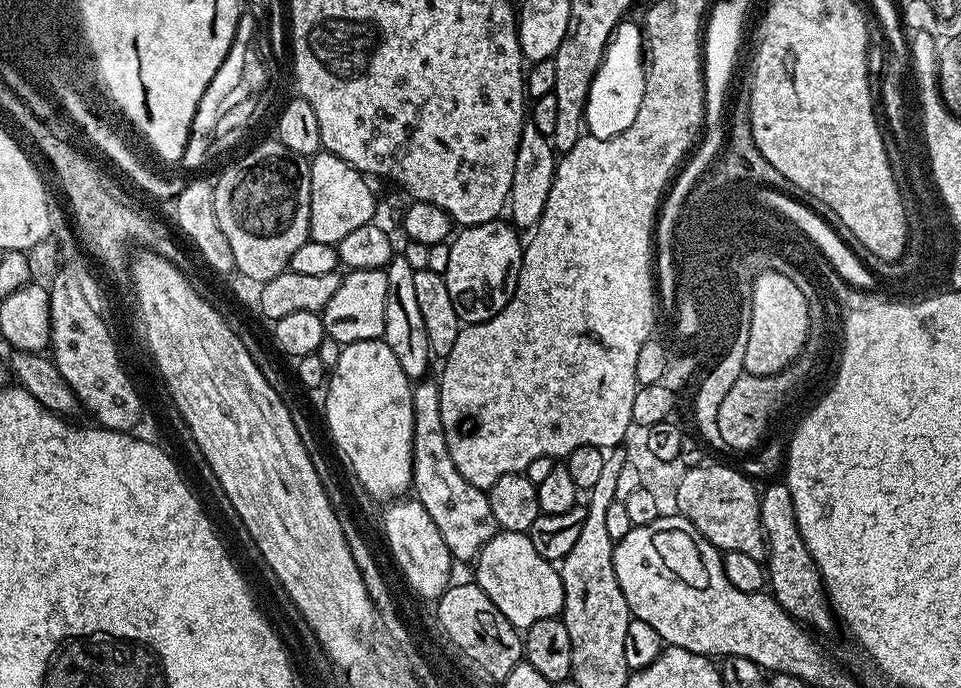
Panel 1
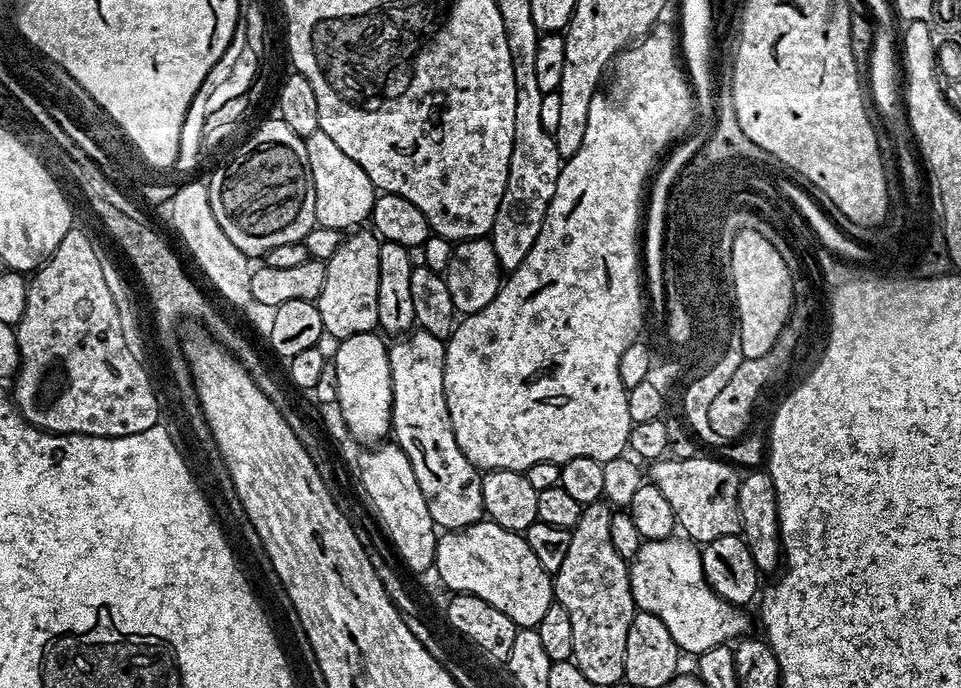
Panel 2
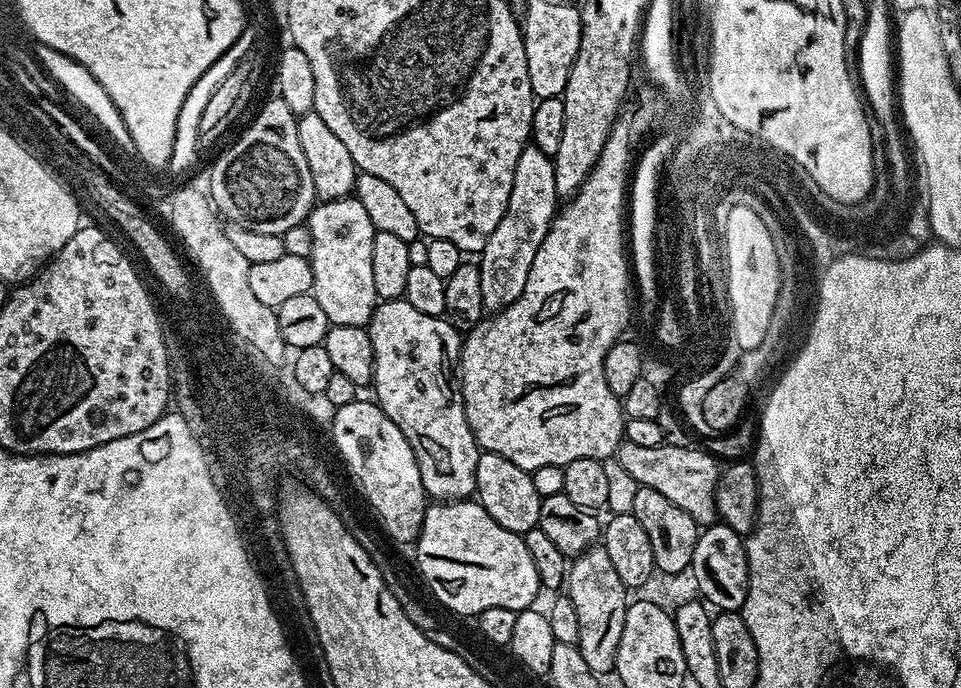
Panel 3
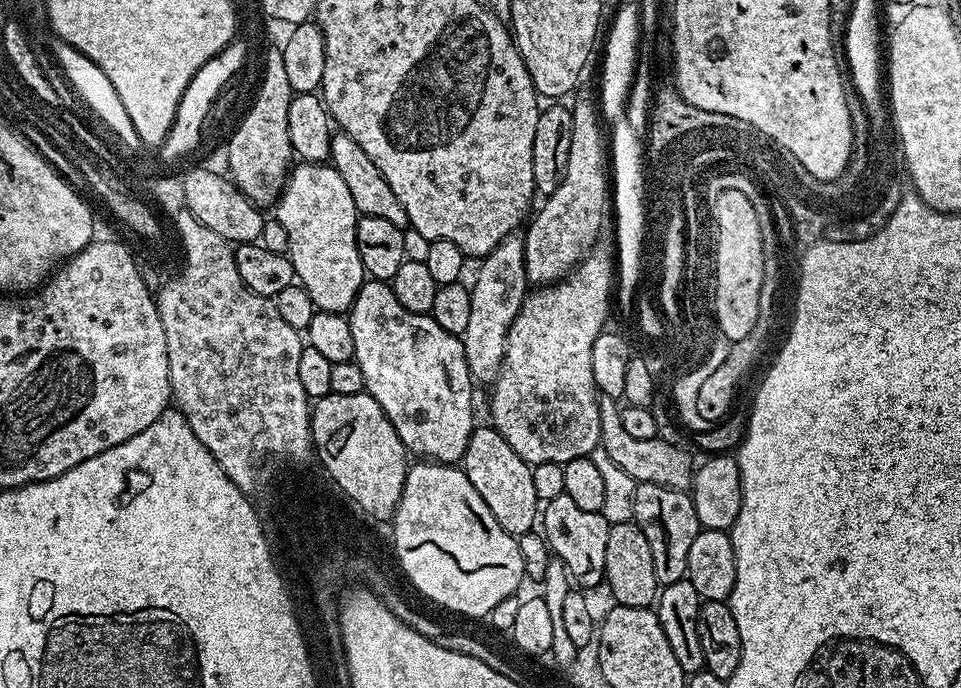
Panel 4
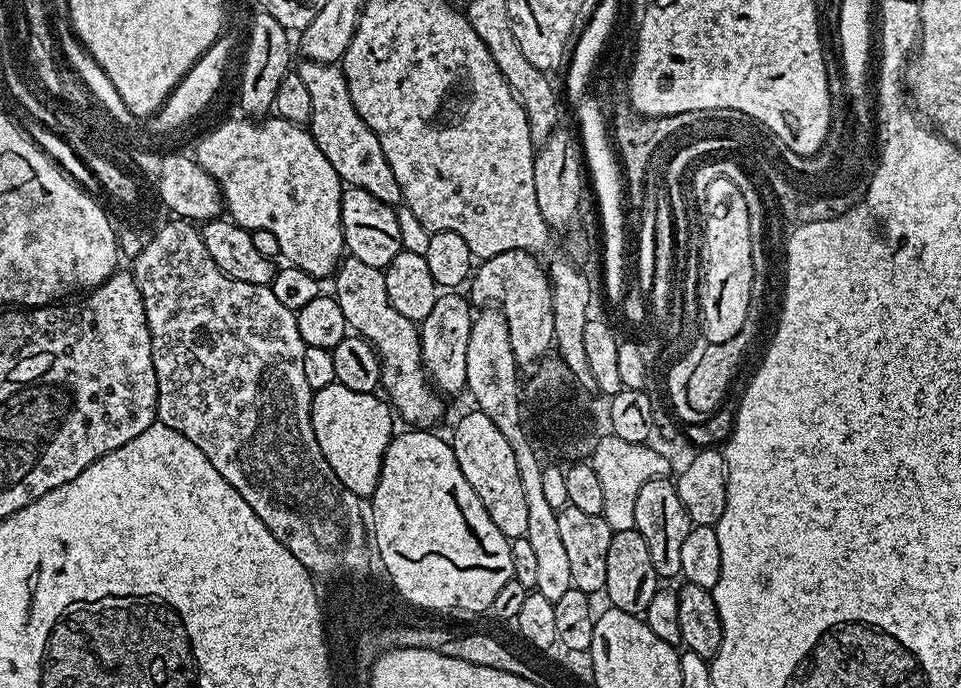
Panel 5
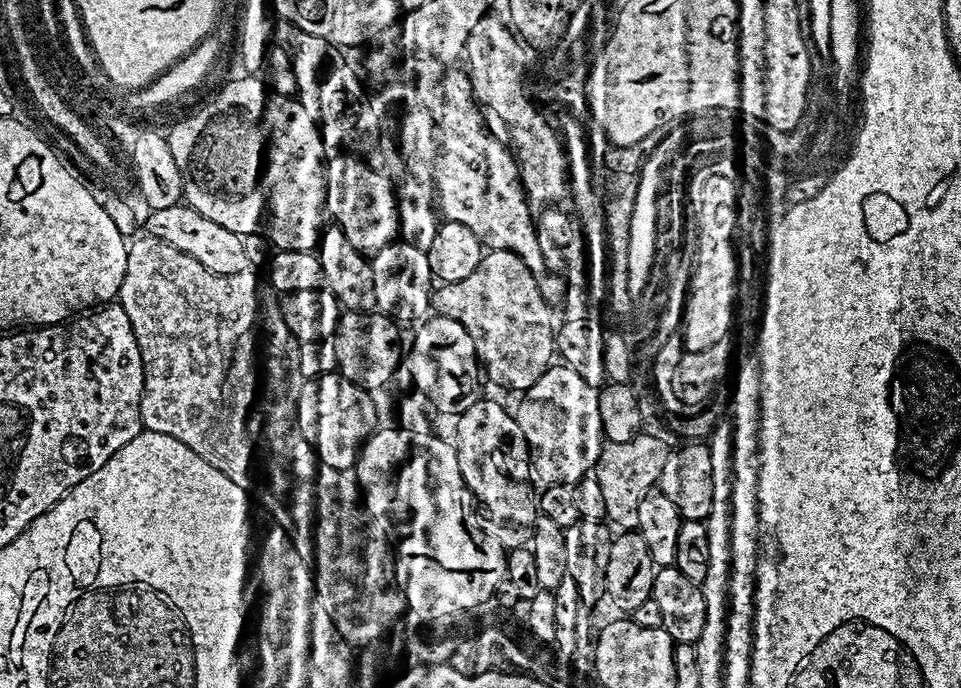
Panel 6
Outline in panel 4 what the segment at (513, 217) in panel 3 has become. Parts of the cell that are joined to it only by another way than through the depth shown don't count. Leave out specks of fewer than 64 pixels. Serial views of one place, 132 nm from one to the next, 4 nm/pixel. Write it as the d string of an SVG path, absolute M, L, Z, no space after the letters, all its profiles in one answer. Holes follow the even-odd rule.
M520 234L507 236L490 254L479 261L476 281L470 284L472 301L470 319L462 335L468 369L477 385L490 386L496 381L500 363L506 350L506 338L514 318L518 318L524 297L530 291L526 262L524 261L524 237Z

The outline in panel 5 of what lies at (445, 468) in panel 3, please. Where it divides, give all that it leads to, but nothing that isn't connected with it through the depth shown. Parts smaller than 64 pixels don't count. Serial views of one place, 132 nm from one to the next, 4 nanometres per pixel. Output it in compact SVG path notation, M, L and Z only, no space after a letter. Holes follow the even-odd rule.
M348 256L341 259L339 268L334 273L336 289L334 295L338 306L342 306L342 318L346 318L349 329L355 335L363 337L372 345L373 350L380 360L380 384L382 392L390 401L395 415L405 420L405 425L415 426L420 430L428 430L440 420L440 415L444 412L444 404L441 393L432 386L427 373L424 371L423 362L420 358L420 330L417 321L398 314L394 306L390 306L390 294L386 294L386 278L383 271L374 266L366 266L366 262L358 262L358 258Z

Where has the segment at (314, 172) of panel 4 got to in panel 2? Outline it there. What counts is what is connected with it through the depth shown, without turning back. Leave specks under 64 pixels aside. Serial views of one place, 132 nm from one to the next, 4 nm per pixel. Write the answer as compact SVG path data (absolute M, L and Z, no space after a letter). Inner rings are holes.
M365 230L353 231L351 235L349 235L352 236L349 240L348 237L341 239L338 250L334 250L334 254L326 262L326 282L322 282L322 294L314 301L318 314L322 314L322 326L324 327L325 333L327 333L329 337L333 336L333 341L336 342L350 338L350 334L366 334L367 332L375 332L378 328L378 278L380 277L378 274L378 250L380 249L381 241L378 239L375 231L364 231Z

